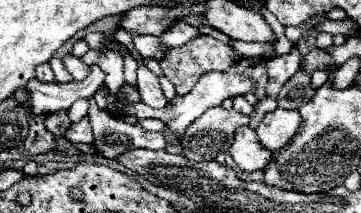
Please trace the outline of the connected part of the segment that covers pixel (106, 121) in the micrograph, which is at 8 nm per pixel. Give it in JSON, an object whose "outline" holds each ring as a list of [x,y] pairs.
{"outline":[[[96,102],[88,104],[90,122],[94,128],[94,142],[92,148],[96,154],[114,160],[126,150],[132,148],[146,148],[146,150],[160,150],[166,146],[162,132],[146,132],[140,126],[126,124],[122,118],[108,114],[106,110],[98,110]]]}

